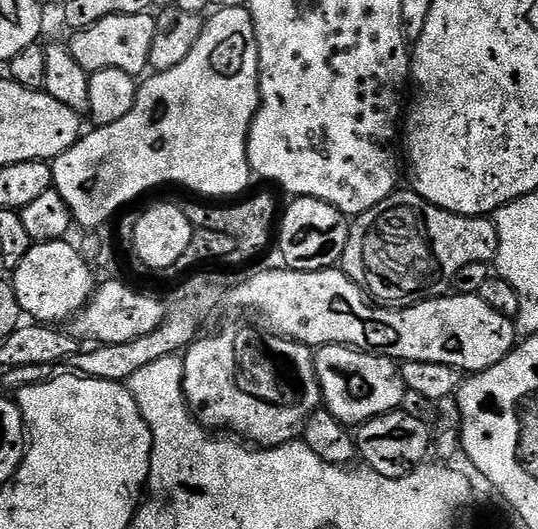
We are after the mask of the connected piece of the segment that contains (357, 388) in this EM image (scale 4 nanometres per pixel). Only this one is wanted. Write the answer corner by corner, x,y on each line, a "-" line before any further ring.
323,346
315,353
314,363
325,409
329,410
332,416
336,416
336,420
345,422
351,428
381,414
391,414
402,405
407,387
402,379
399,363
393,358
356,350
353,346

